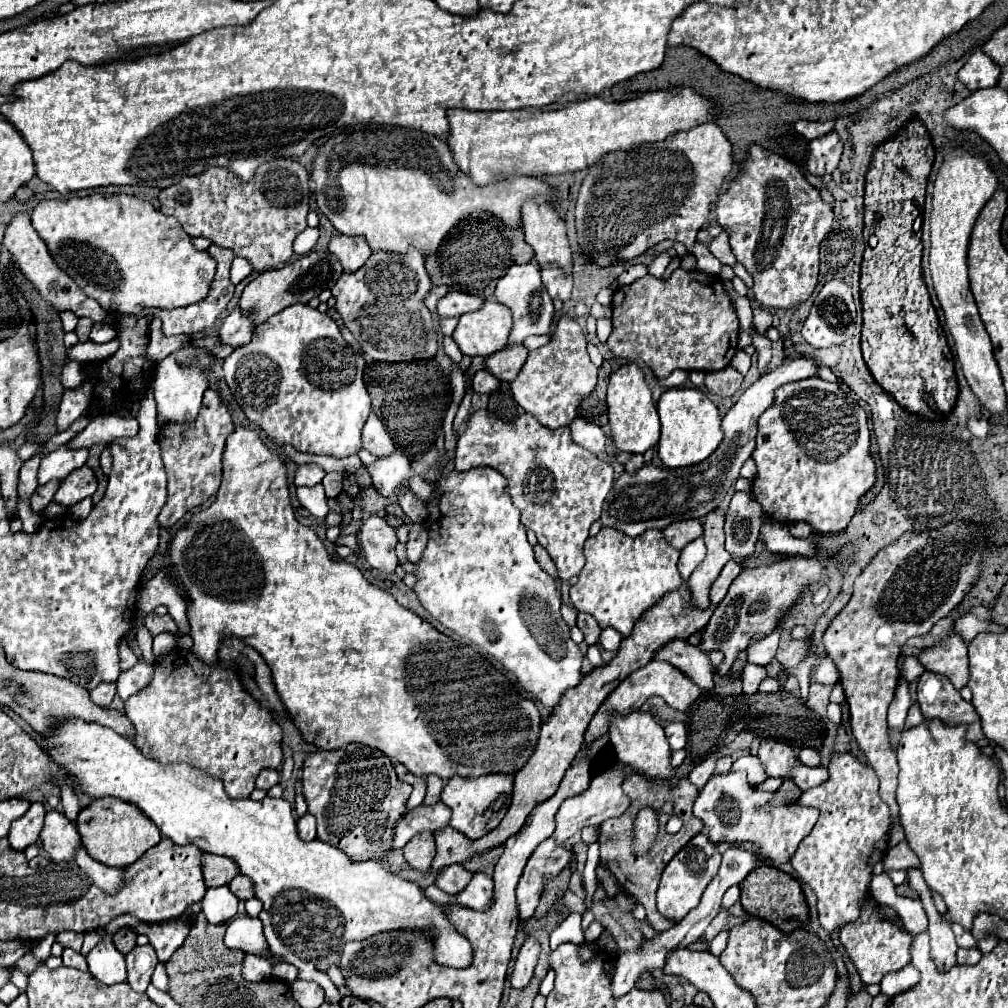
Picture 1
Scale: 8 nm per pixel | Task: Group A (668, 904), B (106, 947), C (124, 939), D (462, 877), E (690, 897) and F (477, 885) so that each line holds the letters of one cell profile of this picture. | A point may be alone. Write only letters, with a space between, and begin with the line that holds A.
A E
B
C
D
F

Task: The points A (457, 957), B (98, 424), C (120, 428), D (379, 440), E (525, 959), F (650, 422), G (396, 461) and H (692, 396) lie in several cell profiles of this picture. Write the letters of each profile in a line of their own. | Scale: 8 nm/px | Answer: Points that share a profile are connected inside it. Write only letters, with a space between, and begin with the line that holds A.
A
B C
D
E
F
G
H

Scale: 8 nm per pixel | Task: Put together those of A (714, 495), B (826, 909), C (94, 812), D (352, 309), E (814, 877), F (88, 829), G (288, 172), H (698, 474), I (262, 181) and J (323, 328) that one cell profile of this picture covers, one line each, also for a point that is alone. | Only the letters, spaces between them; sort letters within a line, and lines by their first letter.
A H
B E
C F
D
G I
J

